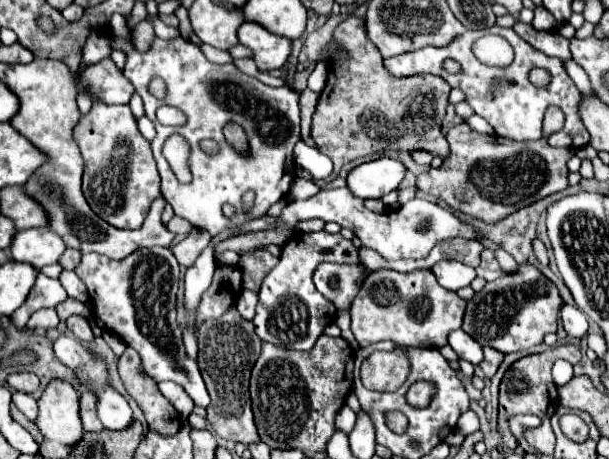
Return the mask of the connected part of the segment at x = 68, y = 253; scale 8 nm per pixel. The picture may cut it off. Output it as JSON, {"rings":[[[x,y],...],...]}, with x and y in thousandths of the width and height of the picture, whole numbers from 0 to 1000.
{"rings":[[[110,540],[110,545],[103,549],[103,558],[100,558],[97,575],[103,580],[103,588],[120,588],[120,584],[130,575],[130,566],[133,566],[133,553],[130,553],[126,545]]]}

